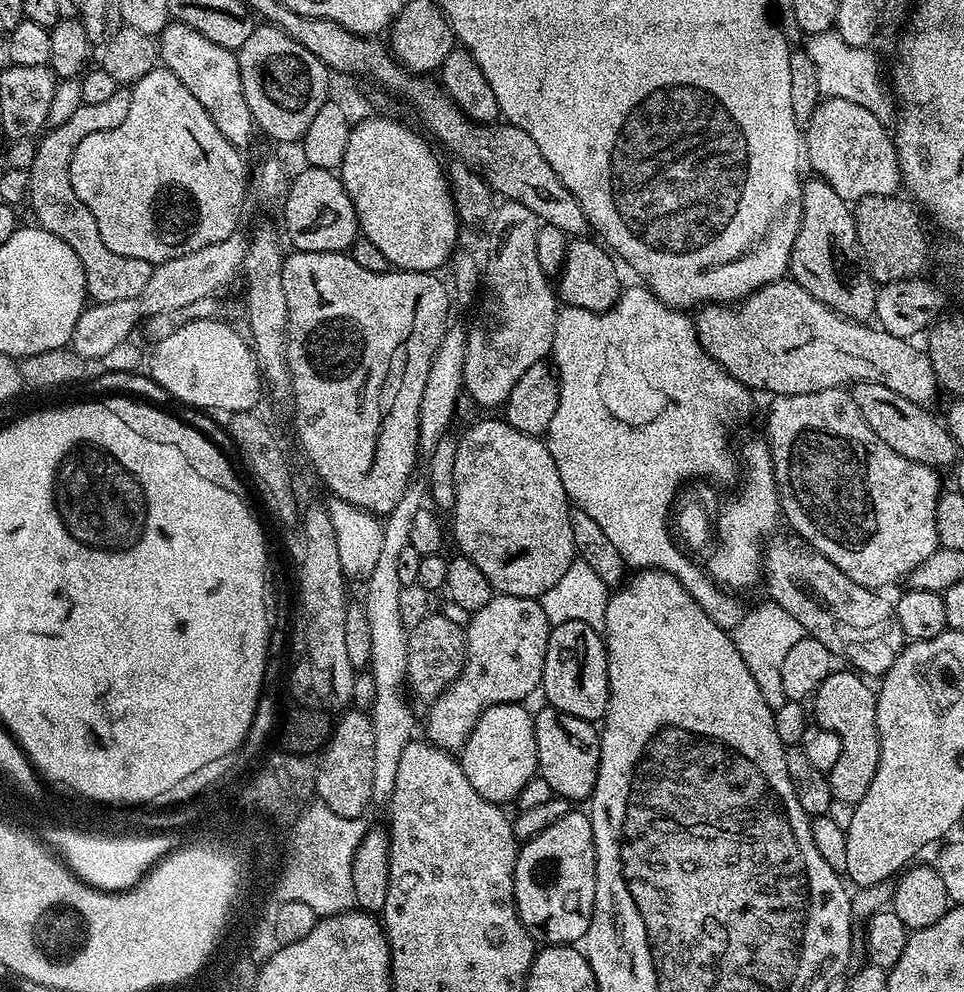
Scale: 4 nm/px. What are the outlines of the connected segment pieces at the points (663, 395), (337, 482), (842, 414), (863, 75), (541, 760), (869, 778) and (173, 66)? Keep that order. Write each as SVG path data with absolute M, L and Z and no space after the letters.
M625 287L620 293L620 299L616 305L607 312L591 312L581 308L561 307L556 314L556 325L554 326L554 342L550 353L551 363L554 365L554 371L557 380L560 382L560 393L558 394L558 410L554 410L554 419L550 421L550 426L546 433L546 443L550 454L554 458L554 466L558 466L558 474L562 478L562 486L566 490L569 501L575 507L586 512L590 518L598 522L599 529L610 538L611 545L618 554L624 559L625 565L632 570L643 570L645 568L657 568L663 572L674 574L678 582L706 610L710 618L718 626L729 630L735 628L742 615L742 607L735 600L735 595L729 594L723 587L708 583L700 572L692 568L687 560L681 560L681 556L676 556L675 549L668 545L666 534L670 531L668 524L668 511L672 508L672 499L678 496L678 479L680 476L691 475L691 472L715 473L716 476L731 476L732 468L738 462L737 453L732 452L732 444L728 441L728 427L732 424L732 419L744 420L752 412L753 389L747 384L738 382L732 375L724 371L724 367L716 360L706 354L706 350L701 346L700 340L696 337L696 325L693 317L687 311L669 308L667 304L662 303L653 292L648 291L647 287L640 288Z
M289 251L284 257L284 265L282 266L282 290L286 290L286 310L288 311L288 369L290 370L290 378L292 379L292 402L290 411L296 415L296 436L300 439L300 448L308 455L308 460L312 463L314 471L320 475L320 480L333 492L337 501L343 502L352 508L365 508L366 511L373 514L386 514L390 510L394 510L394 506L398 506L398 498L402 498L402 494L408 489L408 484L414 479L412 472L416 468L416 460L418 461L418 405L422 402L422 389L426 387L426 374L430 374L430 362L434 362L434 354L438 350L438 346L442 342L444 332L450 323L448 317L448 290L449 285L439 280L439 275L431 272L405 272L403 270L387 270L384 272L374 273L366 270L363 266L358 266L348 252L297 252Z
M843 387L827 388L821 392L811 392L810 394L794 394L793 396L778 396L771 401L772 409L768 412L768 436L766 435L766 443L770 454L772 455L772 465L774 466L774 478L776 479L776 489L780 495L780 511L783 519L792 523L791 531L799 536L801 540L807 542L819 555L826 557L830 562L834 562L834 566L838 566L838 570L842 570L842 574L846 574L846 578L850 578L854 582L858 582L862 586L873 590L884 590L887 584L892 584L895 580L903 581L910 573L916 569L922 562L926 562L926 558L930 558L930 554L934 554L936 549L940 547L940 539L938 538L938 526L936 525L936 507L942 495L942 487L940 488L941 473L935 468L914 462L910 458L902 458L902 454L898 454L894 450L890 450L890 446L886 446L886 442L882 442L878 438L878 434L874 434L874 430L870 430L870 426L866 422L866 418L862 418L862 414L858 410L858 406L852 400L851 391L845 390Z
M835 29L808 36L804 49L814 63L814 68L816 68L821 97L825 99L830 97L844 98L848 102L857 103L858 106L865 106L871 113L875 114L883 126L889 125L888 110L892 100L890 96L888 98L884 94L880 82L878 60L872 52L873 49L848 46L846 42L842 41L842 36Z
M544 706L540 713L537 711L534 719L536 721L536 767L538 775L546 782L550 782L555 795L564 796L573 802L587 801L596 788L596 779L600 769L599 731L589 721L574 718L574 714L566 714L551 706Z
M833 670L824 679L822 686L818 686L814 697L814 703L816 703L816 718L814 720L817 725L836 734L838 741L841 742L841 753L838 762L826 773L830 782L833 801L837 805L848 804L847 806L855 806L864 797L866 790L870 790L870 782L874 782L874 770L878 770L880 743L878 742L878 722L876 721L876 692L873 685L872 688L868 685L871 683L863 675L852 670L844 671L848 672Z
M170 22L158 37L160 58L163 67L168 68L202 102L206 114L222 130L222 134L235 148L247 149L254 133L254 121L250 114L250 106L246 106L246 94L242 94L242 78L240 67L236 61L236 52L230 48L218 46L218 42L210 42L210 38L198 34L198 30L190 30L190 26Z

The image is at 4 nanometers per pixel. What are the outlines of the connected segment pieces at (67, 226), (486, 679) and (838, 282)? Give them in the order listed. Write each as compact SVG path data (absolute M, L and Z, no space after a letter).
M120 86L117 87L116 93L109 99L103 100L103 102L90 102L89 104L82 103L78 106L78 110L74 110L74 114L70 114L70 118L66 118L66 122L57 124L54 127L51 127L48 131L43 133L43 136L39 139L39 142L36 144L36 153L34 154L34 162L26 171L26 177L28 177L28 200L32 203L32 212L36 215L35 223L39 227L50 230L50 234L58 234L58 238L62 238L62 242L66 242L70 246L70 250L74 250L74 254L78 254L78 258L82 262L82 270L84 271L84 277L86 282L106 282L108 286L112 284L112 280L118 280L118 278L112 278L112 276L128 276L128 284L122 286L122 288L134 288L134 295L138 295L142 290L142 286L146 286L146 282L150 278L152 269L154 267L150 262L146 262L142 258L126 258L126 254L114 254L114 250L110 250L110 246L106 246L106 242L102 242L102 234L98 234L98 222L94 222L94 214L90 214L90 210L86 210L86 202L82 202L82 198L78 198L78 194L74 194L74 186L70 186L70 162L74 158L74 150L78 146L78 142L82 142L82 138L87 138L89 134L98 134L102 130L114 130L114 126L122 126L122 122L126 118L127 112L130 110L130 98L132 97L131 91L127 87Z
M493 595L482 610L471 613L464 628L464 669L460 677L440 695L431 701L428 712L428 733L426 739L430 744L449 750L463 749L469 734L474 730L478 718L490 706L499 704L518 704L527 701L532 691L541 687L540 679L546 662L546 646L554 625L548 620L546 611L539 599L531 596Z
M819 178L805 179L802 190L802 222L798 226L798 238L794 238L794 246L790 250L788 272L791 279L797 280L808 293L827 308L832 308L840 316L848 320L867 321L876 311L876 293L878 284L872 279L863 267L851 268L844 257L844 243L856 240L856 217L849 201L838 198L828 183Z

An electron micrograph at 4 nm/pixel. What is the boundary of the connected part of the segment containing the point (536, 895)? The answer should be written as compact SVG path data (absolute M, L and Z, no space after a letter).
M579 810L568 812L558 822L546 826L534 838L523 841L516 853L516 873L514 874L514 894L516 912L533 940L544 946L563 944L575 945L583 941L594 914L594 890L596 889L596 847L592 833L592 821Z

